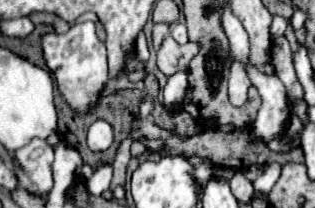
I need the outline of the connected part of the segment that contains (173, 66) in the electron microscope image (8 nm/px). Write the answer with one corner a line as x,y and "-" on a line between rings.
165,36
159,52
157,52
157,66
163,74
171,76
175,72
187,70
191,58
199,52
199,42
187,42
187,44
177,44
171,36

